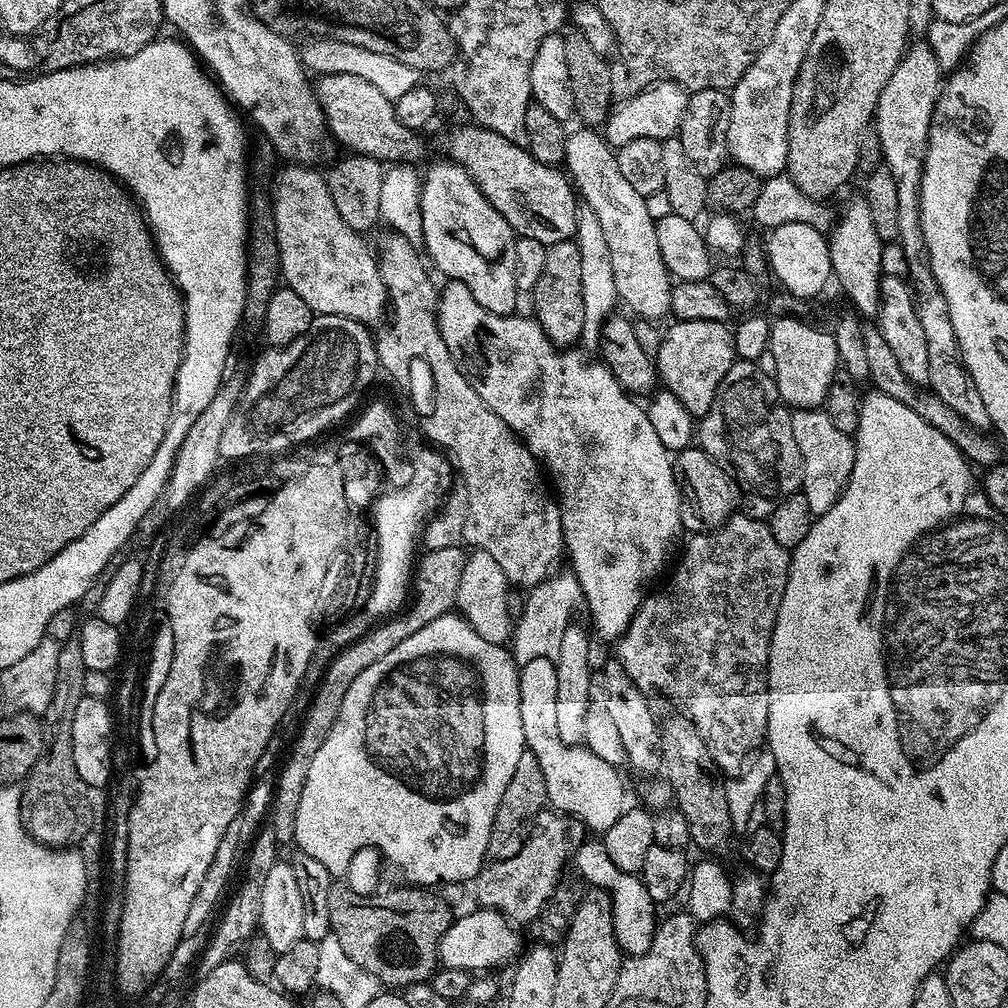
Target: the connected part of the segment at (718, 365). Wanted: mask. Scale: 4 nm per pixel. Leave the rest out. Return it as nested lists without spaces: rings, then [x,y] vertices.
[[[676,320],[669,326],[668,333],[665,331],[661,335],[660,340],[661,345],[658,346],[658,354],[655,358],[656,375],[659,383],[667,391],[672,392],[675,398],[678,398],[678,401],[693,418],[704,417],[714,402],[714,394],[718,390],[718,386],[726,378],[726,370],[730,370],[730,366],[735,364],[738,359],[732,341],[732,328],[727,323],[719,324],[718,322],[706,322],[705,320],[699,320],[698,322]]]

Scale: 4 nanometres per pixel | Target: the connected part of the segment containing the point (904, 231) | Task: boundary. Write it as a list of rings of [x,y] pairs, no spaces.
[[[927,42],[909,43],[904,57],[898,62],[894,74],[882,90],[876,103],[874,127],[881,140],[882,164],[889,168],[898,188],[898,243],[905,255],[907,279],[914,293],[918,322],[922,322],[922,331],[926,333],[926,351],[930,374],[927,387],[950,410],[957,412],[970,426],[985,430],[992,428],[990,413],[982,403],[982,394],[974,386],[974,378],[960,361],[960,348],[956,344],[954,322],[950,322],[950,310],[938,282],[932,273],[926,250],[926,238],[920,225],[920,179],[924,169],[924,155],[928,149],[928,135],[932,125],[932,115],[942,91],[942,71],[935,60]]]

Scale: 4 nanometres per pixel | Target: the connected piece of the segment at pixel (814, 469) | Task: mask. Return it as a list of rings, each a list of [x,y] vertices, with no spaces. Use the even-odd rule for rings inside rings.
[[[797,408],[792,412],[794,442],[802,454],[804,482],[802,491],[806,502],[810,502],[813,517],[822,515],[844,493],[850,474],[854,470],[856,442],[849,433],[838,430],[834,422],[820,408]]]

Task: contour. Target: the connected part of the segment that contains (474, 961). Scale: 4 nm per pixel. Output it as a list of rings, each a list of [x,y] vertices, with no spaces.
[[[477,907],[475,911],[468,912],[465,916],[457,915],[446,934],[442,934],[438,953],[439,963],[446,968],[466,970],[473,974],[483,973],[480,972],[483,968],[496,968],[499,964],[511,965],[522,952],[520,936],[516,933],[519,931],[501,912],[482,907]]]

